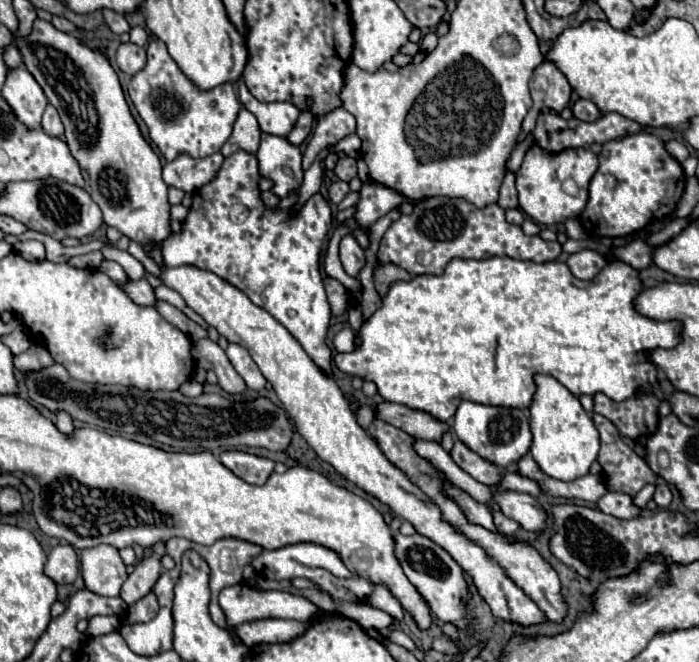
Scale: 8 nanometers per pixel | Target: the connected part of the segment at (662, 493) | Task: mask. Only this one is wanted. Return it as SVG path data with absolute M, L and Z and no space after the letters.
M659 481L657 483L657 491L655 491L655 503L659 505L659 507L669 507L669 503L671 503L671 489L667 487L667 483L665 481Z

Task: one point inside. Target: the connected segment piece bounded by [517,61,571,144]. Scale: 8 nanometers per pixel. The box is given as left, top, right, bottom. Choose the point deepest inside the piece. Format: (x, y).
(549, 87)

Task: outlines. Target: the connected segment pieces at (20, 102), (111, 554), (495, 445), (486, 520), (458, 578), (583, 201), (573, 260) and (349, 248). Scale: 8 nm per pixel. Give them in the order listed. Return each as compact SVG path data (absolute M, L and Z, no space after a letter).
M17 67L7 73L1 95L17 113L21 123L29 125L29 129L41 125L41 115L47 107L47 97L41 85L25 67Z
M97 545L81 551L81 575L91 593L103 597L117 597L127 579L125 565L119 551L111 545Z
M461 401L455 417L453 417L453 433L461 439L471 451L487 459L489 463L507 469L515 465L531 447L531 431L529 431L529 411L527 409L511 409L511 407L491 407L479 405L473 401Z
M457 489L461 493L461 505L465 505L465 513L469 513L469 521L477 521L477 525L485 525L485 529L493 529L493 517L491 509L487 505L477 505L465 491Z
M395 533L395 557L399 565L403 567L403 573L411 581L411 585L419 591L419 595L427 601L429 609L441 619L443 623L453 623L459 629L467 627L465 621L465 601L469 599L465 579L461 575L461 567L457 561L437 543L431 539L415 533L411 537L405 537L401 533Z
M533 145L517 171L519 207L539 225L553 225L577 217L587 205L589 181L597 171L597 165L597 155L591 149L567 149L565 153L545 155Z
M591 249L573 253L567 259L567 267L571 269L571 273L583 281L593 279L605 265L607 265L607 259L603 255L599 255L597 251L591 251Z
M345 235L341 239L341 243L339 243L339 259L341 259L341 265L343 265L347 275L351 275L351 277L359 275L361 267L365 265L365 253L359 247L359 243L355 241L353 235Z

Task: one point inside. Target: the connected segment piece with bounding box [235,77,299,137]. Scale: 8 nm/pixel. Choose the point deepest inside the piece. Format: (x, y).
(279, 118)

